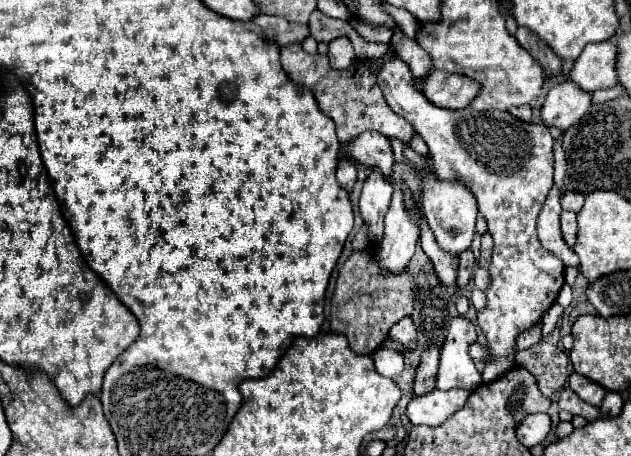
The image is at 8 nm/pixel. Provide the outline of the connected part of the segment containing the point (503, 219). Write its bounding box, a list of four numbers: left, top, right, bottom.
[376,57,564,383]

